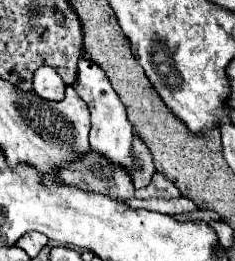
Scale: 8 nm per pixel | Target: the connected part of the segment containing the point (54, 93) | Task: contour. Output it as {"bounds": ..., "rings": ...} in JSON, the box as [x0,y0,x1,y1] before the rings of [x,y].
{"bounds":[33,65,65,101],"rings":[[[43,65],[35,71],[33,77],[33,91],[41,97],[41,99],[49,99],[49,101],[61,101],[65,95],[65,83],[61,81],[61,77],[55,73],[55,69]]]}

